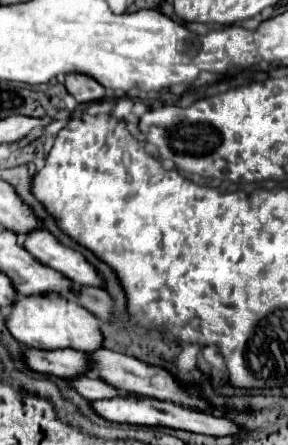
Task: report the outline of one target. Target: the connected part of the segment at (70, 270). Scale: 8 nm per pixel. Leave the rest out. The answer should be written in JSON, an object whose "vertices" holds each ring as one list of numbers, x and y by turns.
{"vertices":[[32,230,22,244,38,262,64,274,68,280,80,286,102,286,98,272,84,260,80,252,62,246,48,230]]}

